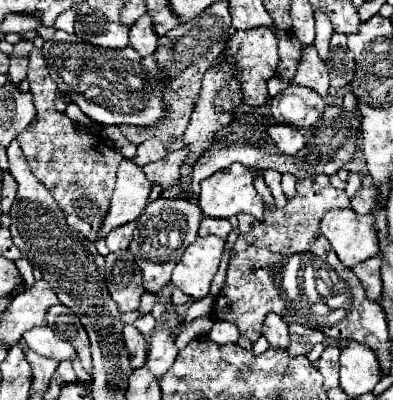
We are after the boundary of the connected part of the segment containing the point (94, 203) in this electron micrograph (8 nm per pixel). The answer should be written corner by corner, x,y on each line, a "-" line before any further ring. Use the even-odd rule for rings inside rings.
34,48
30,54
28,82
36,106
36,124
18,134
16,140
30,164
32,174
38,176
38,180
52,192
54,200
62,208
68,226
82,232
86,238
96,240
114,192
116,168
124,156
102,138
76,130
66,114
56,112
56,84
50,78
46,60
38,48

